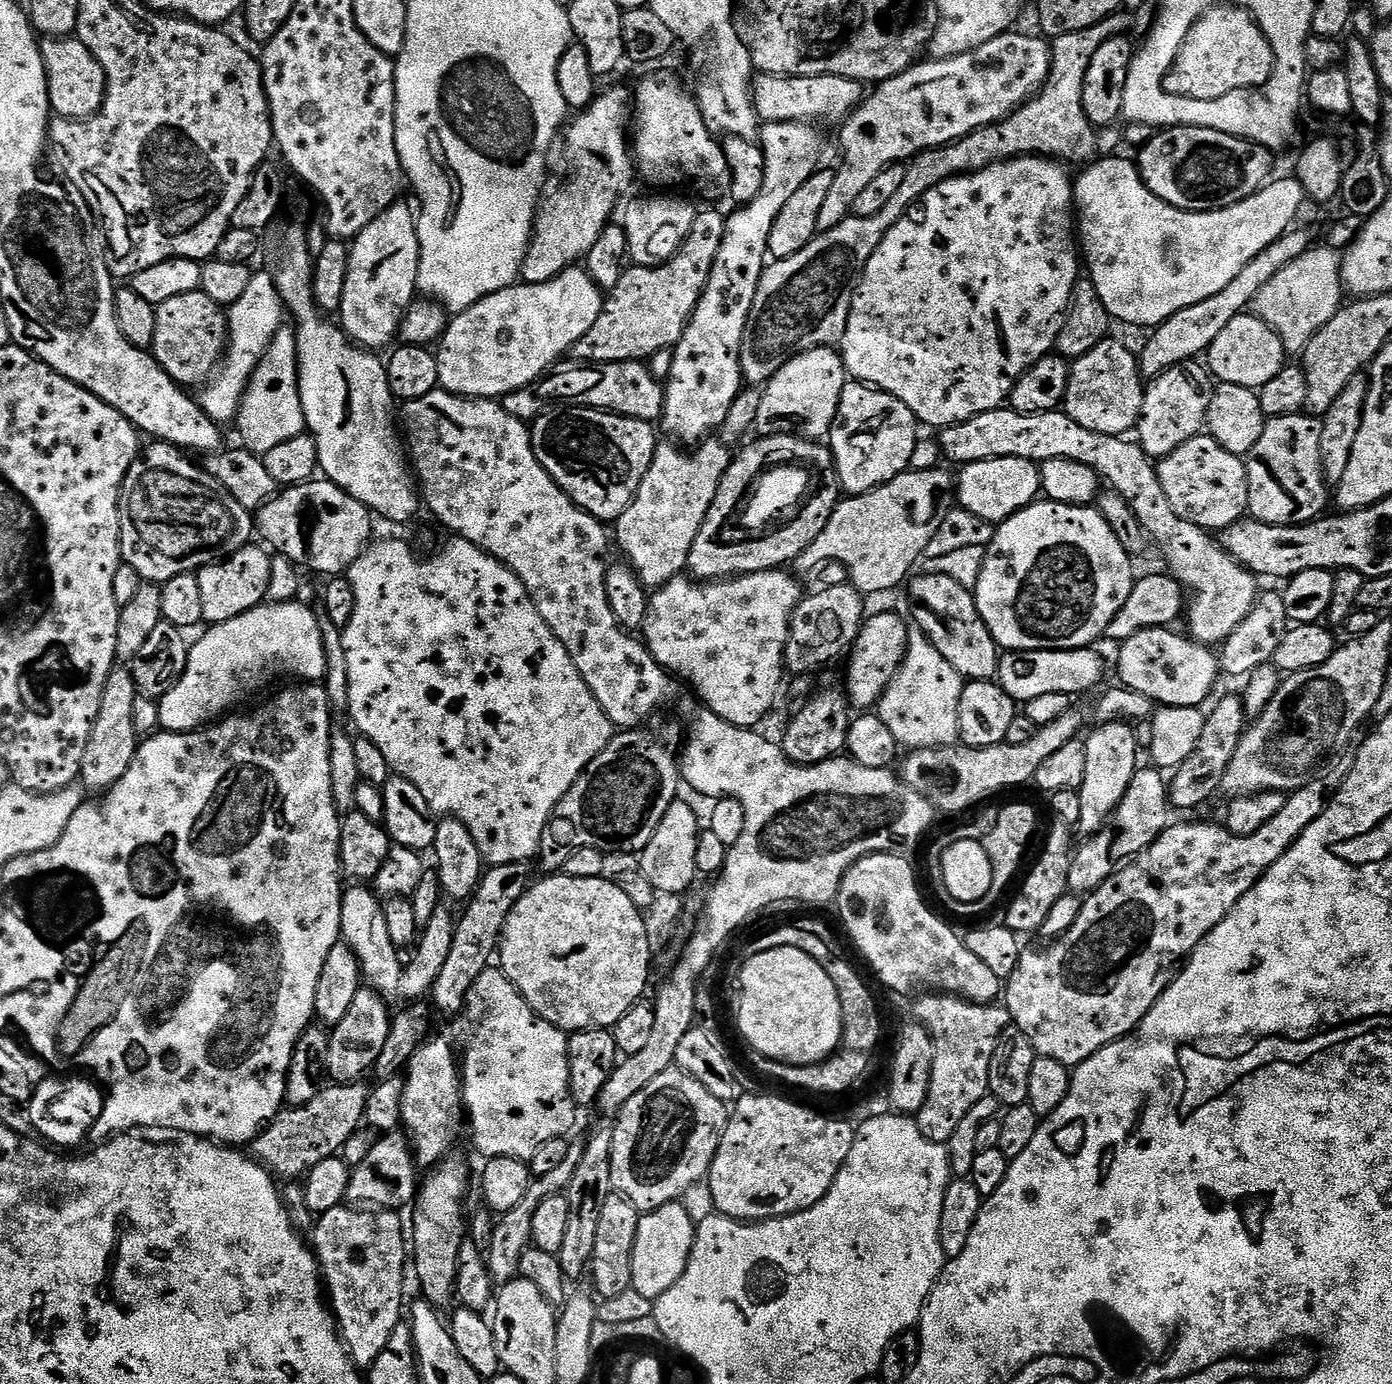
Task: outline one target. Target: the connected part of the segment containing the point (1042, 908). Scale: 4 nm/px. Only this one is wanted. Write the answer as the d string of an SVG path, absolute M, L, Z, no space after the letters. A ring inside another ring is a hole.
M1053 819L1051 823L1052 829L1048 832L1044 853L1037 858L1032 873L1025 878L1020 893L1013 898L1012 905L1005 910L1004 917L1002 917L1004 927L1010 929L1014 934L1039 933L1042 922L1046 922L1046 914L1050 914L1050 910L1054 910L1054 902L1058 902L1058 898L1062 898L1068 892L1070 862L1074 851L1073 829L1058 819Z

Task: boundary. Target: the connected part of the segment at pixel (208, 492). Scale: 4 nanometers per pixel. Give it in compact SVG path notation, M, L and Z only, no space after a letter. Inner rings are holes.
M163 442L149 445L132 461L120 487L120 558L134 566L141 581L162 586L170 578L195 573L215 557L212 555L231 538L236 528L237 509L220 483L199 463L191 464L181 449Z

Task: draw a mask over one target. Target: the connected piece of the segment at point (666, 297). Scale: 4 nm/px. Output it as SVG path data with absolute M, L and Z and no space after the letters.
M697 211L692 232L686 237L676 255L656 267L632 266L625 270L618 286L611 288L604 296L604 305L598 314L598 322L594 322L594 326L590 326L588 333L572 347L571 359L585 364L609 364L627 360L644 362L650 354L658 350L675 349L676 344L682 338L684 327L688 325L688 319L691 318L696 308L698 298L710 278L710 270L714 266L718 246L722 246L725 219L725 213Z

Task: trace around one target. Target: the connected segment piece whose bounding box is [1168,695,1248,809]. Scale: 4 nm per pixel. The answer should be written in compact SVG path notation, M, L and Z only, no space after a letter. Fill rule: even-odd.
M1224 696L1204 719L1202 735L1186 762L1174 769L1168 785L1168 798L1173 809L1198 808L1212 795L1220 792L1220 783L1230 766L1238 742L1244 735L1248 716L1244 710L1243 699L1239 696Z

